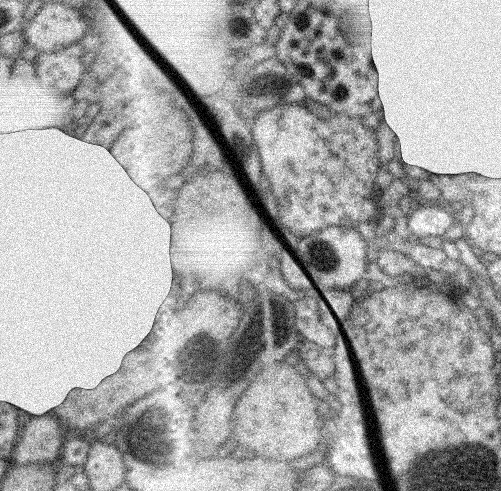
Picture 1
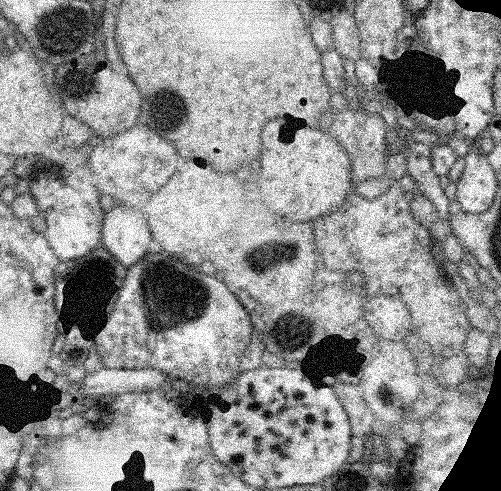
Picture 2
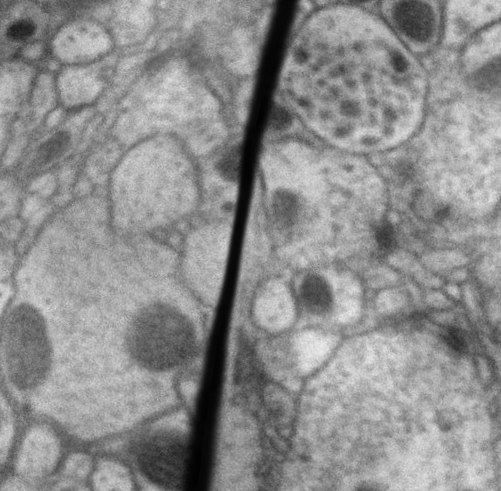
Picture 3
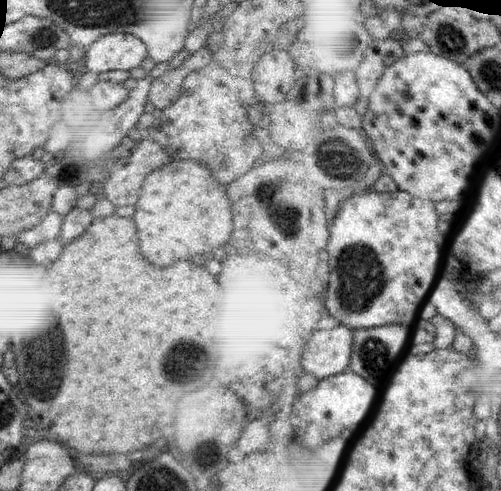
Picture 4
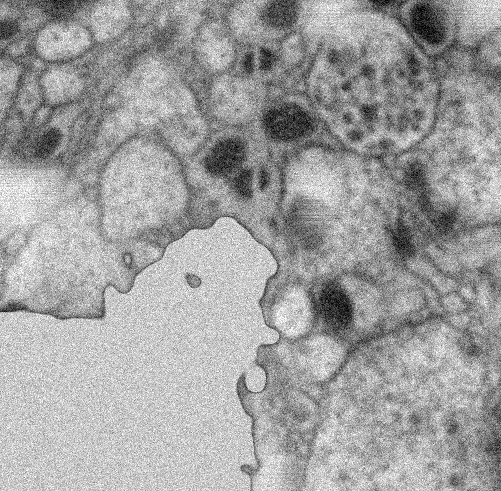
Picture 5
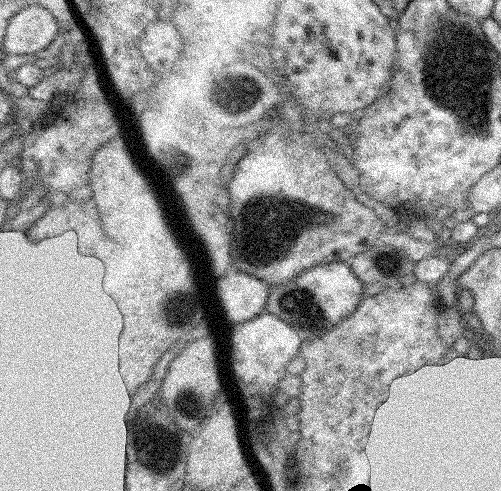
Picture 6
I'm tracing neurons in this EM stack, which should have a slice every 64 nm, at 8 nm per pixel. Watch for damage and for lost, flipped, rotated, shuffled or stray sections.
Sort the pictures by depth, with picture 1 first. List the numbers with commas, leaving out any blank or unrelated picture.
1, 3, 5, 4, 2, 6

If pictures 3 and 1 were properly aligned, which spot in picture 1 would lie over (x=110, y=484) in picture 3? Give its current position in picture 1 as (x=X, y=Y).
(x=105, y=470)

